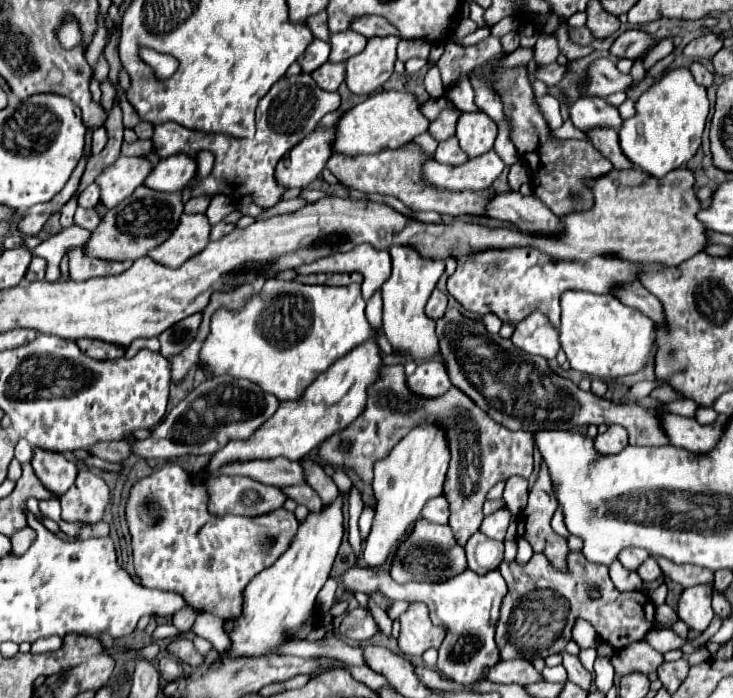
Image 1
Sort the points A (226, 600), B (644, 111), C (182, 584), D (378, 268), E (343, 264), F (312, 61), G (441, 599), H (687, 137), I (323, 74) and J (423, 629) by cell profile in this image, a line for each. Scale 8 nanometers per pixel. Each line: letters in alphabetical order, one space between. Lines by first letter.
A C
B H
D E
F
G
I
J

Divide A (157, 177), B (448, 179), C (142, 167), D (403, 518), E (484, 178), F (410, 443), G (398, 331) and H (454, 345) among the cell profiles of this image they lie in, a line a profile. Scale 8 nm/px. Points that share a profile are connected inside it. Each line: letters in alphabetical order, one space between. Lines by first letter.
A
B E
C
D F
G
H

